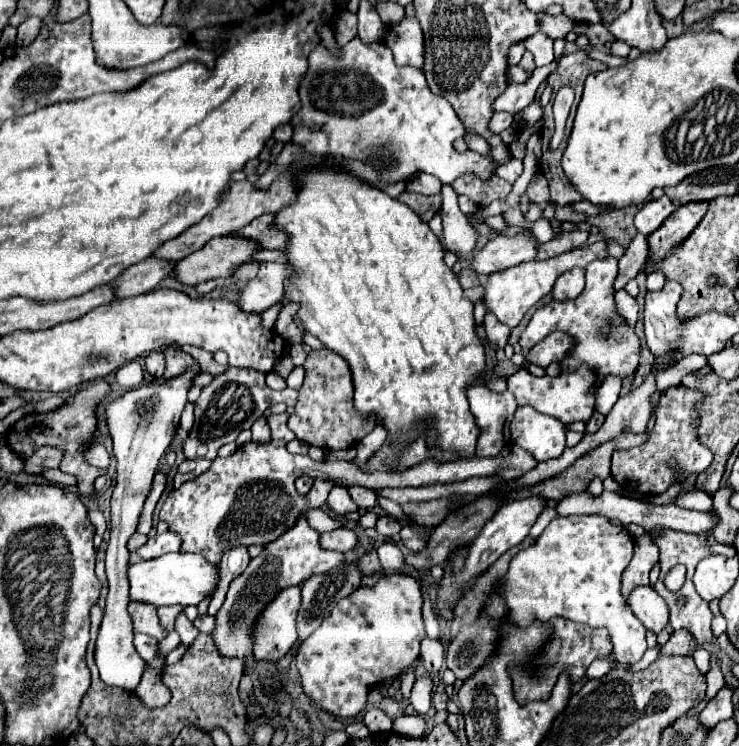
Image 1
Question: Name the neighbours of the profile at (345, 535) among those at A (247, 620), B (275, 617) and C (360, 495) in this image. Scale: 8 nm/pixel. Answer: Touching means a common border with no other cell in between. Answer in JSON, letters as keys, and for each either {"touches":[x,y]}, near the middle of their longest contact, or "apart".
{"A":{"touches":[326,548]},"B":"apart","C":"apart"}

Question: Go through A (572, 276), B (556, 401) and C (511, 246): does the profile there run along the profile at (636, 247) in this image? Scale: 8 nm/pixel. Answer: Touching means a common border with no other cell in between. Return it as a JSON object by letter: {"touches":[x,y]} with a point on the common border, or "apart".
{"A":"apart","B":{"touches":[616,276]},"C":"apart"}

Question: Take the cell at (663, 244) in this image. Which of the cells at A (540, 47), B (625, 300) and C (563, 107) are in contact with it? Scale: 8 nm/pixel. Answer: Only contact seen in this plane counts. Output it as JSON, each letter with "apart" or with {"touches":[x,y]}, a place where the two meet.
{"A":"apart","B":"apart","C":"apart"}

